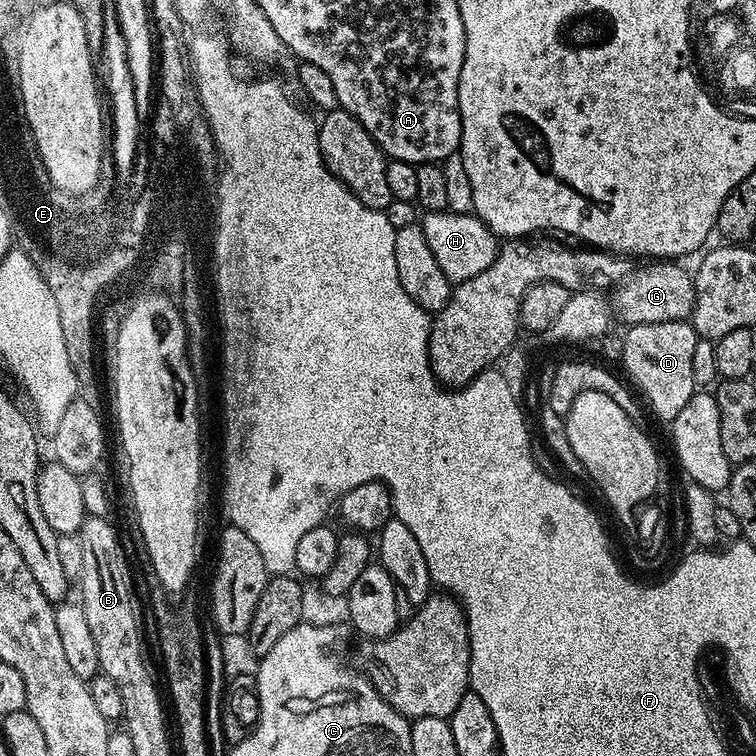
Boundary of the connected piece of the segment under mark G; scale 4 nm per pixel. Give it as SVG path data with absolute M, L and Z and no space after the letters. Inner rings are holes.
M648 262L645 268L637 267L610 296L610 312L624 323L649 324L650 322L674 322L688 320L696 307L696 281L693 273L679 268L676 262Z

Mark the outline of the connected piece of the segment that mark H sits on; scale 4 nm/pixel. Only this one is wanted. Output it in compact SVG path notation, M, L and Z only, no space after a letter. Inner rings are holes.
M424 212L418 223L426 234L426 246L430 246L442 274L453 286L482 274L500 253L501 241L472 212Z

